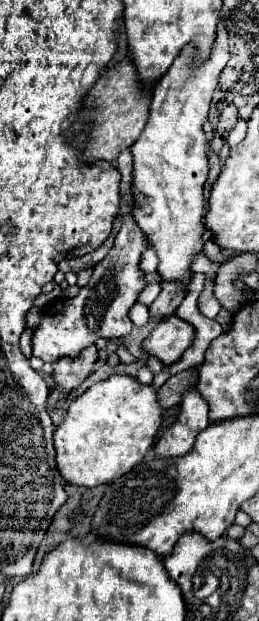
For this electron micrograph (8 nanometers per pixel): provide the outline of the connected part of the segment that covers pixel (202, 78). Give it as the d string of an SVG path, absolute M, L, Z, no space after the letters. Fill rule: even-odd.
M223 20L217 22L215 40L211 46L211 54L205 60L197 58L197 50L193 46L185 46L183 52L175 58L171 68L155 82L149 122L133 144L133 184L135 184L135 220L141 230L147 234L149 244L159 254L159 268L163 280L181 280L189 282L191 278L191 258L203 248L205 242L205 226L203 226L203 184L207 180L207 138L203 132L203 124L207 120L211 96L217 88L217 80L225 64L229 62L229 44Z

